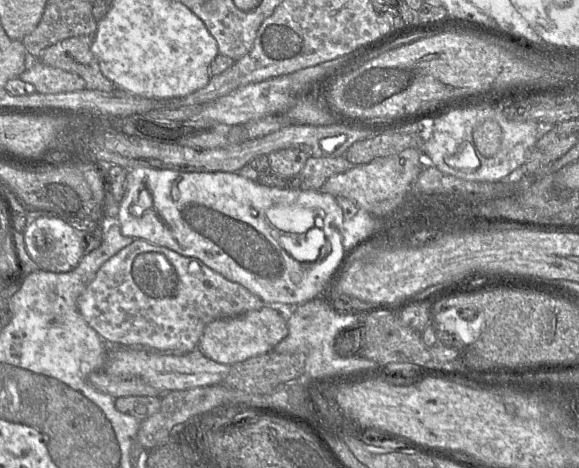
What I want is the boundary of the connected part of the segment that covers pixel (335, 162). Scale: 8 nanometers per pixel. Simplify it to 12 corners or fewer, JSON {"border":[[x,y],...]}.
{"border":[[310,156],[301,170],[308,189],[321,190],[348,170],[345,156]]}

